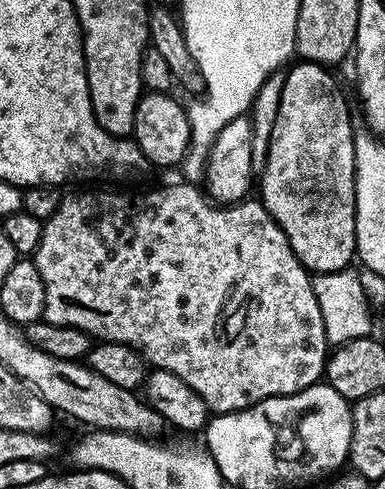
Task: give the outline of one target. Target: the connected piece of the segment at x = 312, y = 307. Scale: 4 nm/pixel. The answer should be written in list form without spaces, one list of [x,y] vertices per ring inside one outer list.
[[[184,183],[169,184],[166,188],[149,188],[146,192],[77,192],[74,196],[66,195],[62,199],[61,207],[56,208],[49,215],[48,220],[42,223],[41,241],[37,246],[37,251],[32,253],[31,256],[31,259],[37,263],[39,274],[43,274],[43,286],[45,287],[44,319],[51,324],[58,324],[59,326],[75,326],[79,330],[88,332],[90,337],[96,338],[101,342],[114,340],[117,344],[129,344],[132,348],[137,349],[154,369],[162,368],[179,378],[183,378],[183,382],[187,382],[187,386],[191,386],[191,390],[195,390],[195,394],[199,394],[199,398],[203,398],[203,402],[208,406],[210,413],[213,414],[242,412],[244,408],[250,408],[253,404],[263,402],[272,396],[293,396],[297,392],[303,391],[304,388],[310,388],[311,385],[318,383],[324,377],[327,359],[327,341],[325,339],[323,315],[320,314],[319,302],[316,301],[311,273],[308,268],[305,268],[299,262],[299,258],[291,250],[291,242],[287,238],[287,234],[283,234],[283,230],[277,225],[277,221],[274,220],[272,214],[265,209],[260,199],[246,198],[238,200],[236,204],[222,206],[210,199],[196,183]]]

